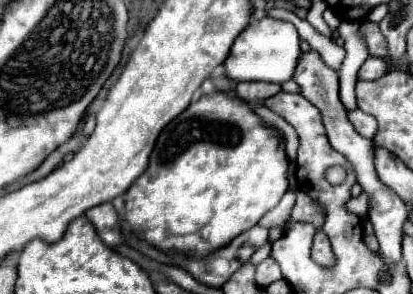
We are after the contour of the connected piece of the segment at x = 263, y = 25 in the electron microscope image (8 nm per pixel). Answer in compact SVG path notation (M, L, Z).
M262 18L248 24L234 40L228 58L224 60L226 76L234 82L276 82L282 84L292 78L298 62L298 32L290 22L276 18Z

